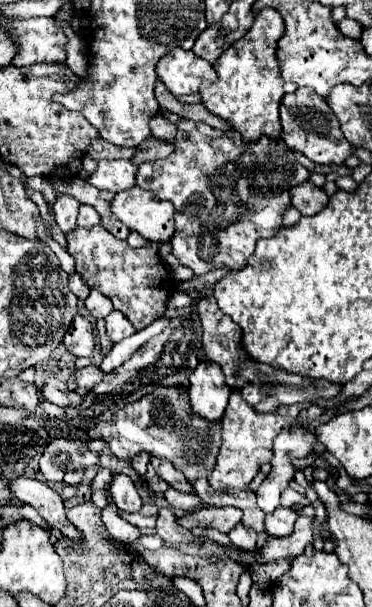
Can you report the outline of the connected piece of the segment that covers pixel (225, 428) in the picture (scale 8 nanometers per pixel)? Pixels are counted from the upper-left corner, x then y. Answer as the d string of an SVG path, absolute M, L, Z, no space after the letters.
M235 390L229 398L227 410L221 420L221 436L223 444L217 454L217 464L213 474L209 476L209 484L219 492L243 490L259 472L259 466L269 462L273 452L271 444L275 436L287 428L287 424L295 424L301 408L295 406L279 406L275 412L255 412L255 408Z

